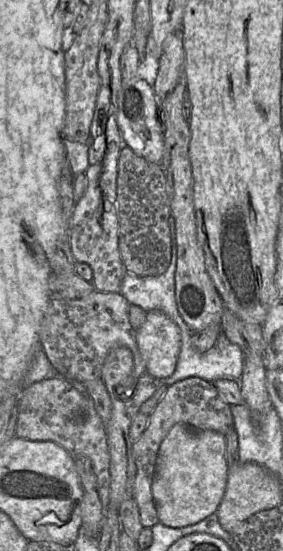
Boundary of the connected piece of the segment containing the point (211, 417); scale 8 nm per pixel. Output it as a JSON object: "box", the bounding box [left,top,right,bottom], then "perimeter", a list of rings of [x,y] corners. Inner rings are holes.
{"box":[132,377,233,528],"perimeter":[[[188,377],[167,387],[167,391],[148,416],[148,425],[141,437],[133,442],[132,451],[137,472],[132,486],[132,498],[137,504],[141,525],[152,528],[159,517],[152,494],[159,448],[169,431],[177,424],[185,424],[199,430],[211,430],[226,436],[233,428],[230,405],[225,403],[213,383],[199,377]]]}

